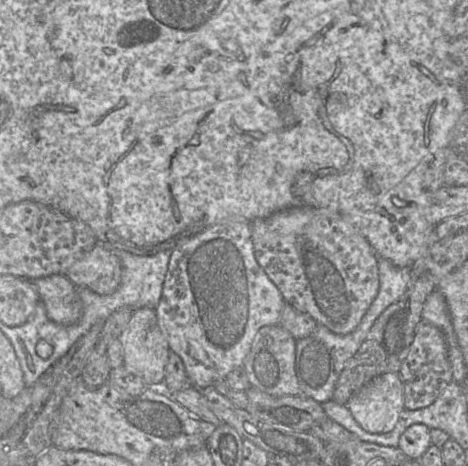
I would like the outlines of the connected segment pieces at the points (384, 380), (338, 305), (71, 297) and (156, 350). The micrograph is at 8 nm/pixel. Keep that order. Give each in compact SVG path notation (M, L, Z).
M399 373L375 377L345 405L367 432L385 434L393 430L404 407L403 382Z
M293 207L251 222L257 262L281 292L285 303L309 314L317 324L338 335L353 332L379 289L378 255L355 225L344 216L325 209Z
M63 274L31 280L47 317L61 325L76 323L82 314L82 303L76 286Z
M155 308L135 310L118 339L123 348L123 365L139 375L148 388L163 381L171 351L159 327Z

